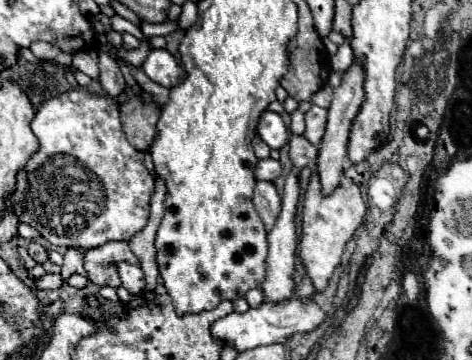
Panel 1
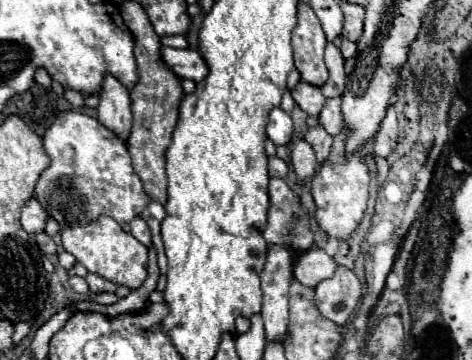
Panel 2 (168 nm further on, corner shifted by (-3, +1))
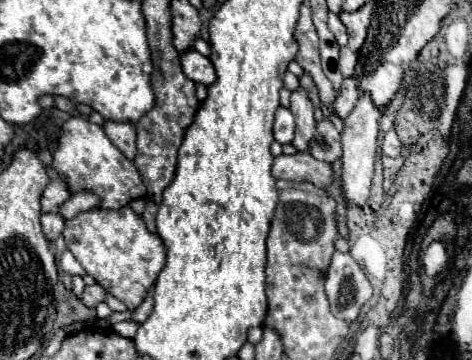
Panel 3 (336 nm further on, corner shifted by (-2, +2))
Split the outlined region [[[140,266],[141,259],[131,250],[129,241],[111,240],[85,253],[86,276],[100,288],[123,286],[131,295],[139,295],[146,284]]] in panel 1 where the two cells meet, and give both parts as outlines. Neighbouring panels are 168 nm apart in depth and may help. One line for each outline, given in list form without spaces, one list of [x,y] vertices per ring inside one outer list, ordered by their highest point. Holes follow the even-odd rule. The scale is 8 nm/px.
[[[111,240],[102,247],[86,250],[86,276],[100,288],[119,288],[121,281],[117,269],[119,263],[123,262],[141,266],[141,259],[131,250],[129,241]]]
[[[126,262],[119,263],[117,272],[121,286],[129,291],[131,295],[139,295],[144,292],[146,283],[140,266]]]

